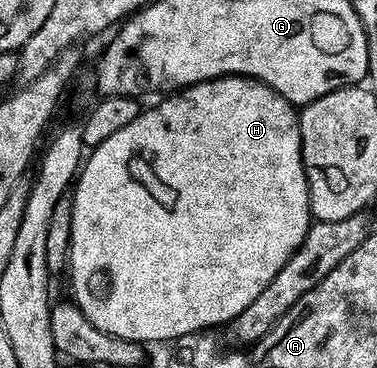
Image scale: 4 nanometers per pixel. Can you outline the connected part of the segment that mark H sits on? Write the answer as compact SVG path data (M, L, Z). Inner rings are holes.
M219 76L200 84L190 84L178 94L160 99L156 108L144 107L129 126L117 130L110 138L105 138L101 146L90 149L81 165L81 171L73 184L71 209L73 210L73 230L71 231L71 255L69 257L69 277L75 291L74 303L101 330L126 340L168 340L174 342L190 332L214 329L214 324L226 325L234 320L241 310L273 282L277 270L289 262L289 258L301 246L305 234L310 230L313 217L307 179L303 169L301 154L301 134L296 105L290 104L281 94L277 94L267 84L252 80L249 76Z

